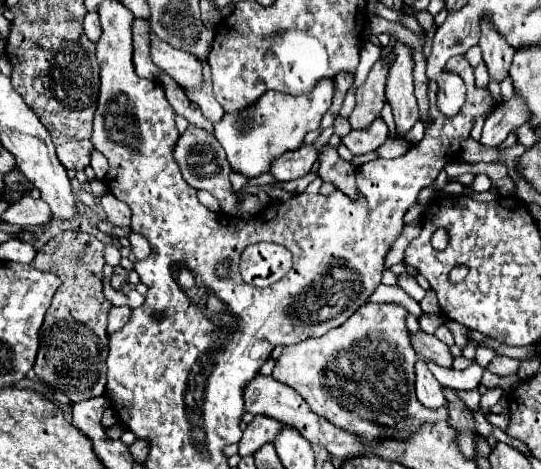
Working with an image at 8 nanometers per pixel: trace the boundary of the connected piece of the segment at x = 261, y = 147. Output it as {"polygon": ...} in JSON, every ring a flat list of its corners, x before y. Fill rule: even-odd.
{"polygon":[[321,79,311,93,297,97,279,91,267,91,265,95,261,95,261,99,257,99,257,103,245,107,245,111,225,113,223,119,213,125,213,135,225,149,231,171,245,175,247,179,253,179,269,171,273,159,277,159,285,151,293,151,299,145,303,145,303,137,319,127,321,117,331,107,331,99,331,79]]}

